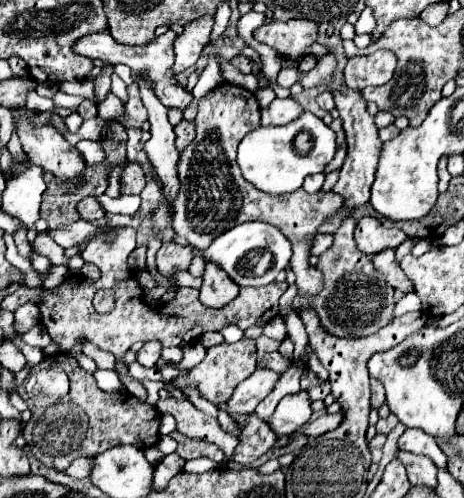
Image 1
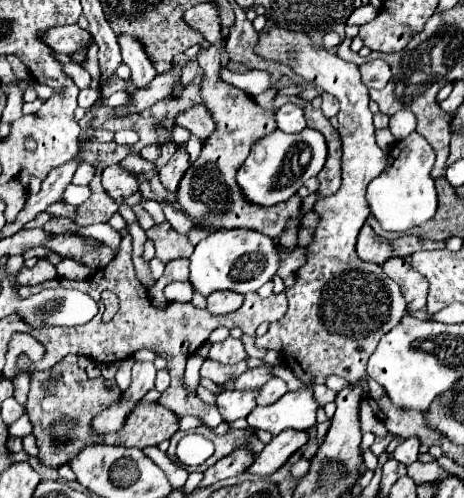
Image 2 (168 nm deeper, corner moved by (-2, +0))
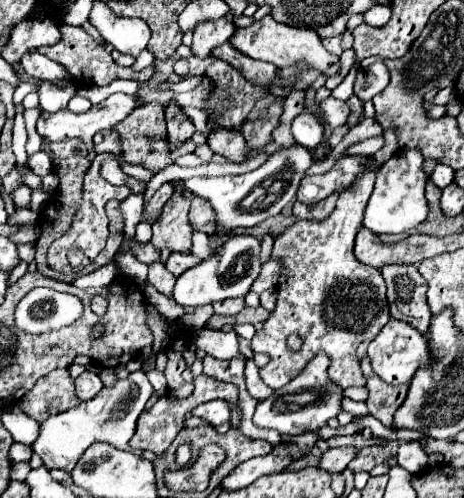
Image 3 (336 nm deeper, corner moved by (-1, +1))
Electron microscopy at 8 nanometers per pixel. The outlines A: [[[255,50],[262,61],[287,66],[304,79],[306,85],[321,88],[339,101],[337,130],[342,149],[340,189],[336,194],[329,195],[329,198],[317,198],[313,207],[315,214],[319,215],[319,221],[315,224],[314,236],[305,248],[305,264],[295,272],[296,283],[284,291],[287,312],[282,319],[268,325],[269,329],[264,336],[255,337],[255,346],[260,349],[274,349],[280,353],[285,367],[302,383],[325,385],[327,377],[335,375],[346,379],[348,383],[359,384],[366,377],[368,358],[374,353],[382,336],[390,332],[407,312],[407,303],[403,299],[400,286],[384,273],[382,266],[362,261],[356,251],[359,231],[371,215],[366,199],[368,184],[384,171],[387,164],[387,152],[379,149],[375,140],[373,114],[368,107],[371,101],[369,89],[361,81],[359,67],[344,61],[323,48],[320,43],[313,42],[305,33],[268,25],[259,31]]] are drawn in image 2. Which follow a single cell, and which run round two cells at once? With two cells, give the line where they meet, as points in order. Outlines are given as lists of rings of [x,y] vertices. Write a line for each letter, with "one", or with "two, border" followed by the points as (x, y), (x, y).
A: one

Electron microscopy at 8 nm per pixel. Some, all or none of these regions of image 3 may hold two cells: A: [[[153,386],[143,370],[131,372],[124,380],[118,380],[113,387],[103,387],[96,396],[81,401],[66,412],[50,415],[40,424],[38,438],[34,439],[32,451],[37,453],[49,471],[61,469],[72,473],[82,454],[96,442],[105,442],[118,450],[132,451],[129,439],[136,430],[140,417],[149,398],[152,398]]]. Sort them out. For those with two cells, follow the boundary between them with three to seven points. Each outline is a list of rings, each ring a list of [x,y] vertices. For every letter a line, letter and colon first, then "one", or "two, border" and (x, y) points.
A: one

